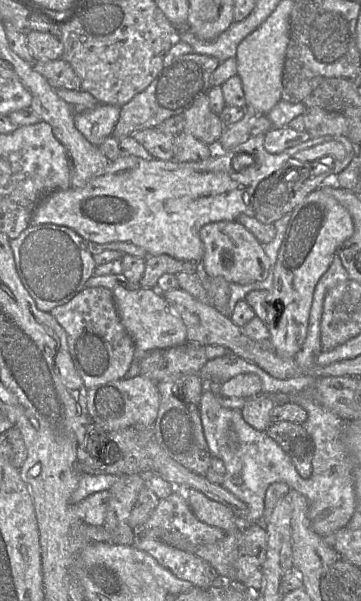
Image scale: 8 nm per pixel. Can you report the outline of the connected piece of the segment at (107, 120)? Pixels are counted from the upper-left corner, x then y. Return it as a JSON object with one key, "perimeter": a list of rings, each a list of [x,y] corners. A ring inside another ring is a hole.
{"perimeter":[[[98,104],[95,108],[75,115],[75,126],[93,145],[100,146],[112,135],[120,118],[121,107]]]}

